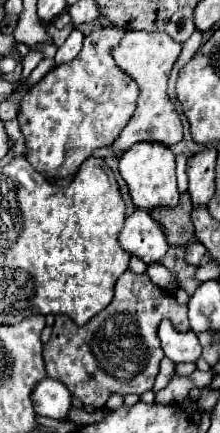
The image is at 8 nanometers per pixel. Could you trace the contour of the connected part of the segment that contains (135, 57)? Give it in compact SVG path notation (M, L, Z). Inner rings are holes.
M127 31L121 39L119 47L113 51L117 65L129 73L141 87L141 97L137 101L137 111L127 127L121 131L119 139L113 143L115 149L127 151L133 143L139 141L157 141L163 145L173 145L181 141L181 119L177 113L175 103L167 95L169 73L181 53L181 43L173 41L169 35L163 33L149 33L149 31Z

